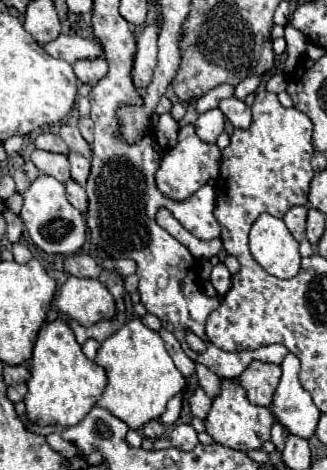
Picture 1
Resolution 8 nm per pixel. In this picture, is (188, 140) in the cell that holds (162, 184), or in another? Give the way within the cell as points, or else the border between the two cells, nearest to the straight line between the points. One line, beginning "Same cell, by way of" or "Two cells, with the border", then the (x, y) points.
Same cell, by way of (160, 181), (183, 168)

